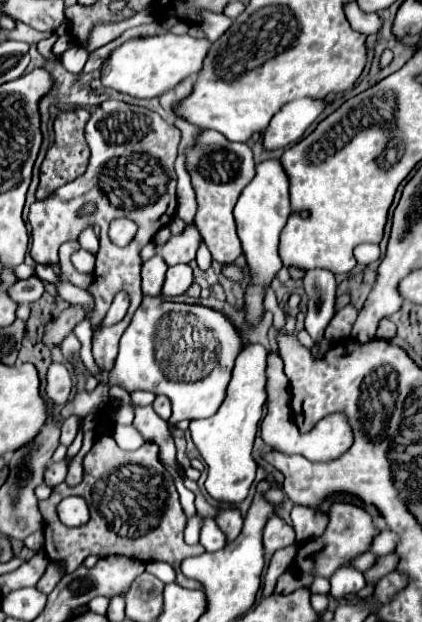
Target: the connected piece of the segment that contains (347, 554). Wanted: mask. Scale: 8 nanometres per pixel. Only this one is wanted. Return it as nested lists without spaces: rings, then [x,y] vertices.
[[[333,503],[331,511],[329,511],[327,531],[321,537],[311,539],[299,547],[299,553],[295,557],[295,565],[301,573],[313,571],[315,575],[331,577],[335,569],[349,565],[349,559],[353,559],[359,553],[367,553],[369,543],[377,533],[379,531],[375,529],[373,515],[369,511],[365,511],[357,505],[349,505],[349,503]]]

